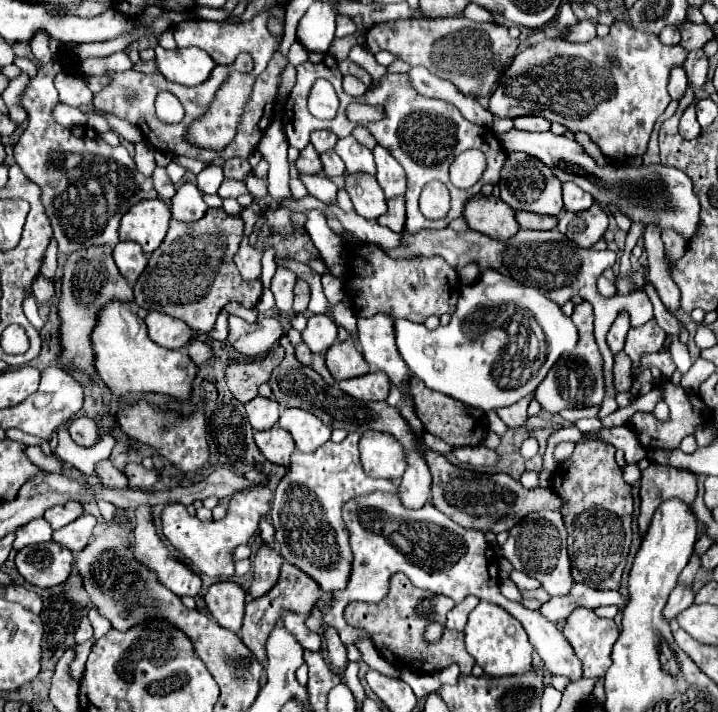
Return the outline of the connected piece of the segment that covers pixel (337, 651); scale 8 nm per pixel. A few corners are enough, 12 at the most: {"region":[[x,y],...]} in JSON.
{"region":[[325,626],[325,658],[341,676],[347,668],[347,646],[339,632]]}

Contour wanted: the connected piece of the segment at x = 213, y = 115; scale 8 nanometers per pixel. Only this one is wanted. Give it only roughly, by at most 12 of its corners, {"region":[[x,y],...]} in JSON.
{"region":[[225,82],[191,142],[221,150],[235,136],[253,84]]}

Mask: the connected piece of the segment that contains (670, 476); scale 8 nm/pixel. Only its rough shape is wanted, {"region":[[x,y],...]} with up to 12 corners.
{"region":[[651,462],[643,470],[641,534],[663,500],[691,504],[693,472]]}

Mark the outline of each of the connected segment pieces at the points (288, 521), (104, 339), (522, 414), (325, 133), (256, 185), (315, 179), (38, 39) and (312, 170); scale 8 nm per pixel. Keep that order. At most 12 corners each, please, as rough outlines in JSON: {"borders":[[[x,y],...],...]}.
{"borders":[[[351,432],[293,452],[271,504],[285,562],[323,592],[353,556],[347,500],[391,480],[363,474]],[[109,302],[91,334],[109,390],[189,400],[197,368],[161,348],[135,304]],[[533,394],[521,398],[515,406],[499,408],[499,418],[513,428],[527,420],[527,406]],[[315,130],[311,144],[319,154],[335,148],[337,138],[329,130]],[[253,170],[245,176],[247,190],[253,196],[267,194],[267,178]],[[301,176],[309,194],[337,204],[337,186],[325,176]],[[37,32],[30,42],[34,57],[42,64],[52,61],[49,36]],[[311,144],[301,150],[295,166],[301,174],[319,174],[323,164]]]}

